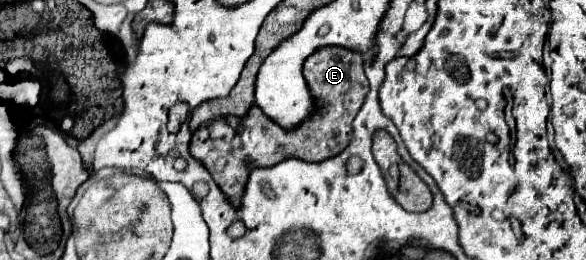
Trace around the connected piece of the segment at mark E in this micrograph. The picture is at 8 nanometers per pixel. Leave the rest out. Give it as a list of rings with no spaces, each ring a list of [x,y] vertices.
[[[324,47],[324,49],[316,51],[304,63],[304,77],[308,81],[312,95],[318,99],[318,105],[320,105],[320,109],[314,117],[310,117],[300,127],[286,131],[286,129],[278,127],[276,123],[272,123],[272,119],[266,117],[260,107],[252,107],[248,111],[248,115],[244,119],[240,119],[242,131],[240,131],[240,127],[234,127],[236,137],[230,143],[212,141],[208,129],[200,127],[192,135],[190,155],[208,169],[208,173],[212,175],[216,185],[222,189],[226,199],[232,203],[232,207],[238,209],[252,169],[272,167],[288,157],[318,163],[318,161],[338,155],[350,143],[350,139],[352,139],[350,123],[354,121],[354,117],[356,117],[358,109],[362,107],[362,101],[368,93],[368,79],[364,75],[362,65],[364,65],[364,61],[362,61],[360,53],[354,53],[354,51],[348,51],[342,47]]]

